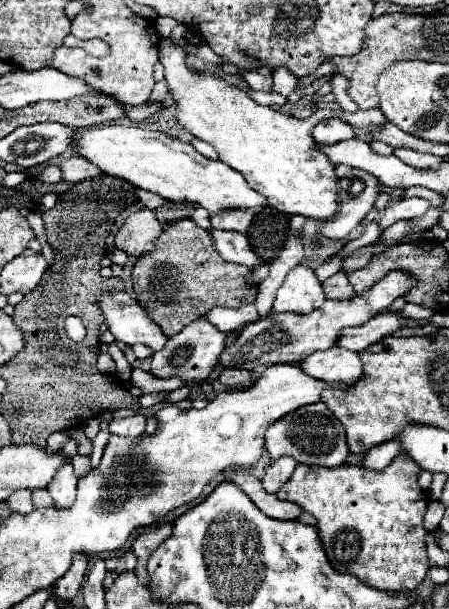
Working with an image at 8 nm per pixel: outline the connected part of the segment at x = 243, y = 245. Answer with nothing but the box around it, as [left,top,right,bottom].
[211,229,263,269]

